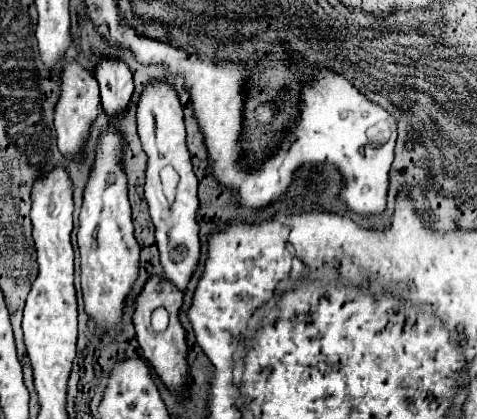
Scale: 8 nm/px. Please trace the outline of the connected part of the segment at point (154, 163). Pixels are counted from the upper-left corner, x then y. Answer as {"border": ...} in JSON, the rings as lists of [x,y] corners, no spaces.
{"border":[[[169,81],[149,83],[137,101],[137,131],[143,151],[147,153],[145,169],[145,199],[149,203],[151,219],[155,225],[157,247],[161,251],[161,265],[167,279],[185,291],[197,263],[199,263],[199,227],[195,221],[197,177],[191,169],[191,155],[185,145],[183,107],[177,89]]]}

